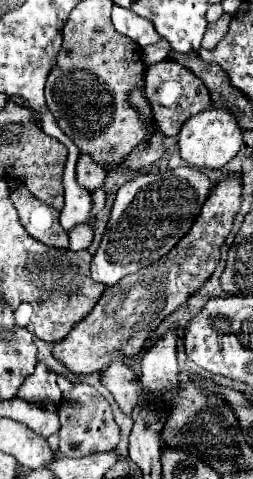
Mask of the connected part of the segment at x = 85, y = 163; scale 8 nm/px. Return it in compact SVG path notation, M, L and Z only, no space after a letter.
M80 154L78 166L76 166L76 176L78 176L80 186L84 186L86 190L92 192L92 190L96 190L98 186L104 184L106 170L100 168L100 164L96 164L96 162L92 160L92 156Z

